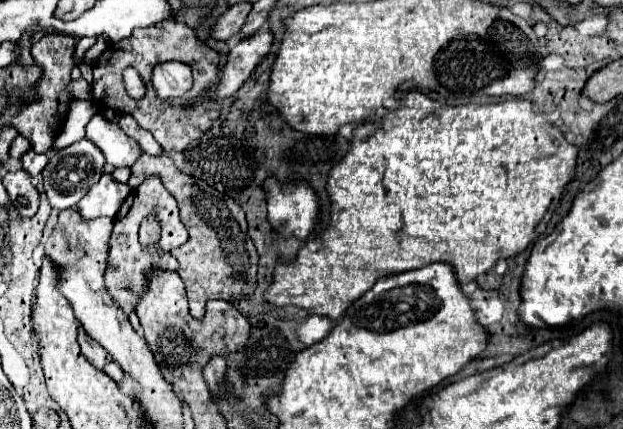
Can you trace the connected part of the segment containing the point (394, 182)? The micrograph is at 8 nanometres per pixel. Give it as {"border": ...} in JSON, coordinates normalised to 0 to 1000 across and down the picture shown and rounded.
{"border":[[[658,214],[655,224],[645,228],[648,252],[645,256],[626,256],[613,284],[584,284],[571,294],[568,303],[568,331],[559,354],[559,364],[539,382],[526,410],[526,448],[533,466],[533,517],[526,531],[517,541],[514,559],[498,559],[491,573],[478,587],[478,601],[472,615],[449,615],[443,620],[440,634],[440,662],[427,681],[427,699],[437,709],[472,709],[478,718],[498,723],[498,732],[517,732],[526,737],[539,751],[546,751],[555,737],[555,723],[578,695],[584,690],[607,648],[652,634],[661,625],[677,625],[693,611],[719,611],[732,620],[732,643],[745,662],[764,653],[770,639],[787,634],[799,606],[806,601],[822,601],[838,592],[851,564],[860,559],[860,527],[880,494],[883,476],[889,462],[899,462],[905,438],[918,424],[921,415],[921,392],[928,387],[928,340],[915,336],[905,322],[905,308],[889,294],[876,266],[860,261],[857,242],[851,233],[806,233],[793,242],[745,242],[745,247],[716,247],[706,242],[703,233],[687,228],[677,214]]]}

